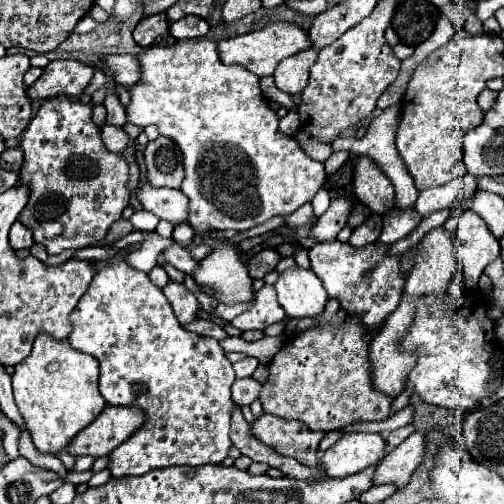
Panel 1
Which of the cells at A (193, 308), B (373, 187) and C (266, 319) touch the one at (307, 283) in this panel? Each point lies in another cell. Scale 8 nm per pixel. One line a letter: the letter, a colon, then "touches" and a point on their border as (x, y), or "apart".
A: apart
B: apart
C: touches (277, 301)

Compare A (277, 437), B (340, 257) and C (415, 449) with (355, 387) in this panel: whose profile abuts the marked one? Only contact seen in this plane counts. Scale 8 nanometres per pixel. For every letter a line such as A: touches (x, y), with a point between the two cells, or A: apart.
A: touches (295, 419)
B: touches (361, 323)
C: apart

